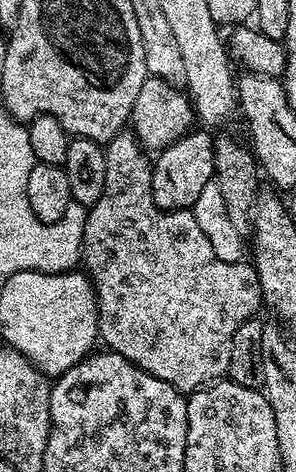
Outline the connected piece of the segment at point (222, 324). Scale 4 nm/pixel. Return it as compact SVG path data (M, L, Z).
M116 134L104 146L104 155L106 188L102 188L102 196L87 211L80 241L82 266L96 290L99 341L105 342L111 353L121 354L150 372L150 376L166 380L166 384L181 392L198 390L223 379L230 368L234 332L246 320L257 317L256 309L262 306L262 288L255 265L244 260L218 260L191 210L158 209L152 199L153 159L135 134Z

